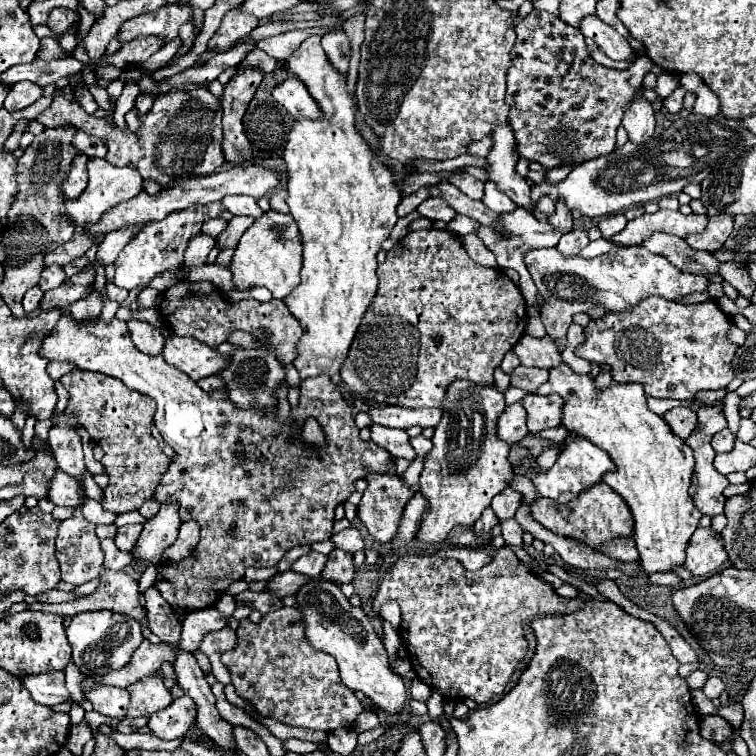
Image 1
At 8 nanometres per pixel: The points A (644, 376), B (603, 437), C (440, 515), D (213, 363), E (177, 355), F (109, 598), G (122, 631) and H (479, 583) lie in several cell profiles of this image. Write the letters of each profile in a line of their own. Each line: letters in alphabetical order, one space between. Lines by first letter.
A
B
C
D E
F
G
H

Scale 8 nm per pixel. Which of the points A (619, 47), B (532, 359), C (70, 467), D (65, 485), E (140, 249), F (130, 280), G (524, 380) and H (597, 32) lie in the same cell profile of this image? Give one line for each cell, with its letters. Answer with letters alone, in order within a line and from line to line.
A H
B
C
D
E F
G

